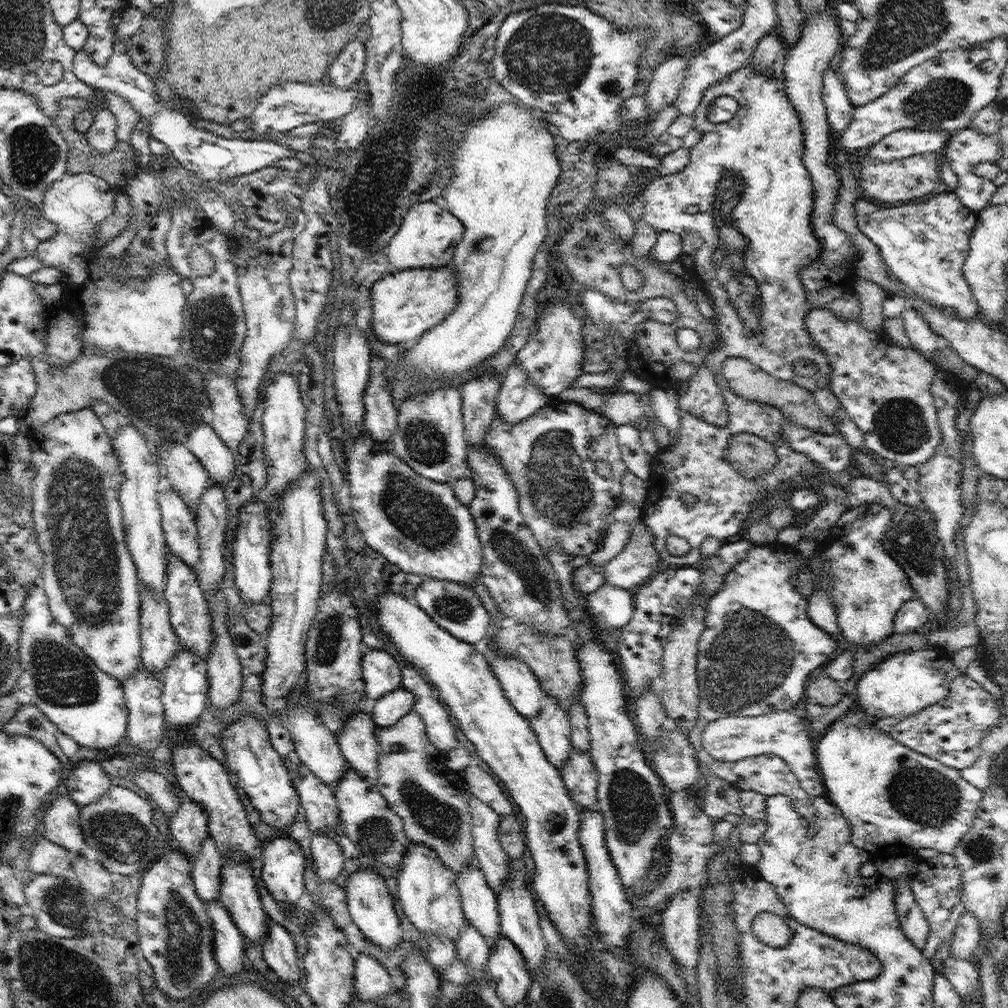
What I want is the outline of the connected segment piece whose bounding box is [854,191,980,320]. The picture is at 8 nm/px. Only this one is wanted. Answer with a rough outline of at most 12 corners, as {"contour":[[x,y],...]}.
{"contour":[[955,192],[861,196],[858,228],[908,290],[980,314],[963,273],[977,213]]}

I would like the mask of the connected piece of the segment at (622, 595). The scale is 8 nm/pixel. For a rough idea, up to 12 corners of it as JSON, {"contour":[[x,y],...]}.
{"contour":[[604,583],[586,595],[601,630],[634,612],[633,590]]}

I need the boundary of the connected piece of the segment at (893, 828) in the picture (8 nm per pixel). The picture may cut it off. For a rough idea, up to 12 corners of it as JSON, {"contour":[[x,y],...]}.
{"contour":[[858,702],[815,739],[866,856],[951,854],[983,793]]}

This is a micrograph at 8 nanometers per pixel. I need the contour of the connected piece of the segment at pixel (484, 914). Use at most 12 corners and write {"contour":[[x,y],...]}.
{"contour":[[478,862],[456,876],[465,920],[491,953],[501,938],[497,893]]}

